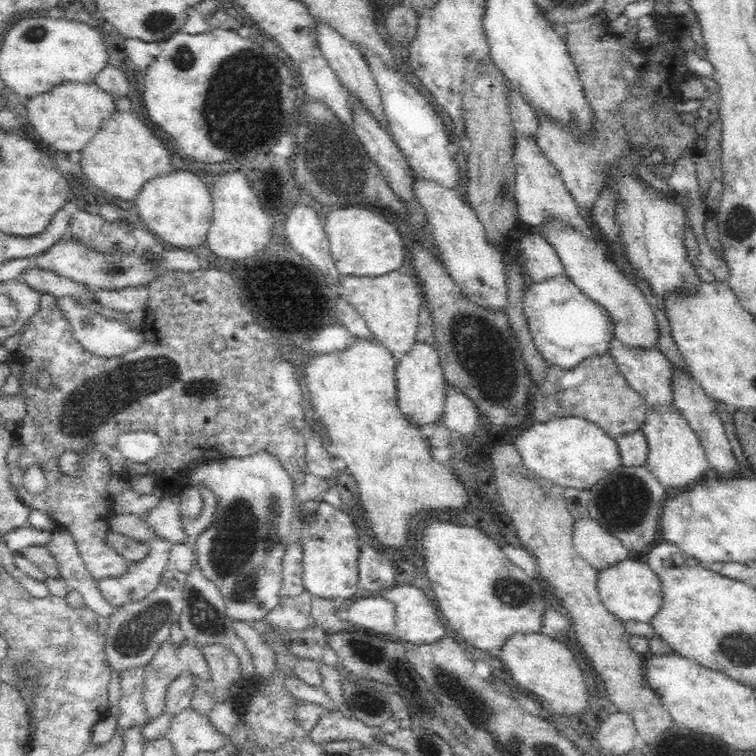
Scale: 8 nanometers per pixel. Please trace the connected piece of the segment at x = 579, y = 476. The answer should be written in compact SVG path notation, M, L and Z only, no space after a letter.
M562 416L548 422L528 422L510 438L526 468L562 488L588 490L600 482L608 470L622 466L616 440L612 440L590 420L576 416Z

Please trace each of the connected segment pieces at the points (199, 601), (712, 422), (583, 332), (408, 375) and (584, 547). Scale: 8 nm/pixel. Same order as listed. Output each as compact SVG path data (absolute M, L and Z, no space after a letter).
M198 562L192 564L192 570L188 570L186 578L184 578L184 586L182 586L182 596L184 596L184 610L182 610L182 616L180 616L180 626L182 626L182 632L186 636L186 642L188 644L194 644L196 648L204 646L204 644L214 644L214 642L222 642L222 644L230 644L230 648L234 650L234 654L240 658L240 664L242 664L242 670L240 670L240 676L242 678L254 678L256 676L256 670L254 670L254 664L252 664L252 656L246 648L246 644L236 636L234 628L232 628L232 620L226 612L224 612L224 596L222 592L218 590L218 586L214 582L210 582L204 574L202 574L202 568Z
M670 364L670 392L672 392L672 404L676 408L680 408L682 416L690 422L690 428L696 432L706 456L708 456L708 462L710 466L718 472L718 474L734 474L732 470L738 468L738 460L734 458L734 452L730 448L730 440L726 436L726 428L724 428L724 422L720 420L718 416L718 410L716 410L716 400L712 396L708 396L708 392L702 388L702 384L694 378L692 372L688 370L678 370L678 366Z
M566 274L542 284L526 286L522 294L522 312L528 324L528 336L544 362L556 368L574 368L580 360L606 352L606 340L614 336L612 322L602 306L592 302Z
M416 342L410 352L396 360L394 382L396 382L396 408L406 416L406 420L418 428L442 420L444 414L444 368L434 346Z
M592 516L574 518L572 540L578 550L578 556L582 556L582 560L586 560L594 570L602 570L606 566L630 558L630 548L624 546L618 536L608 532Z

